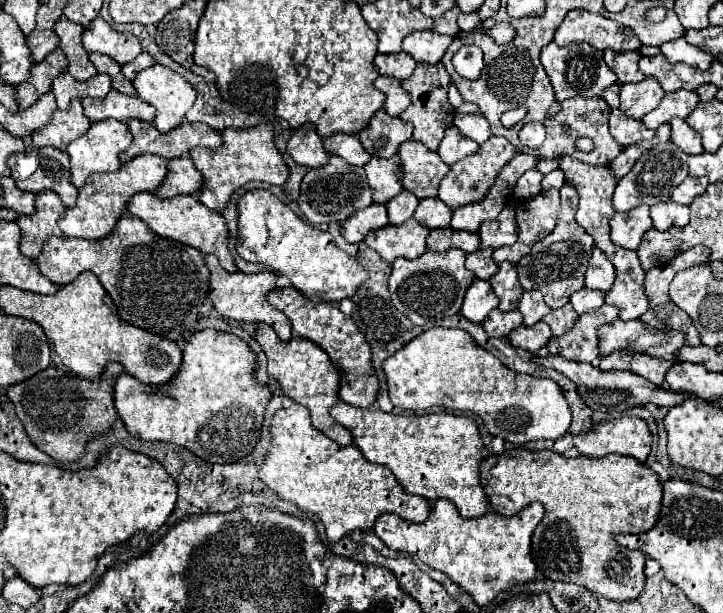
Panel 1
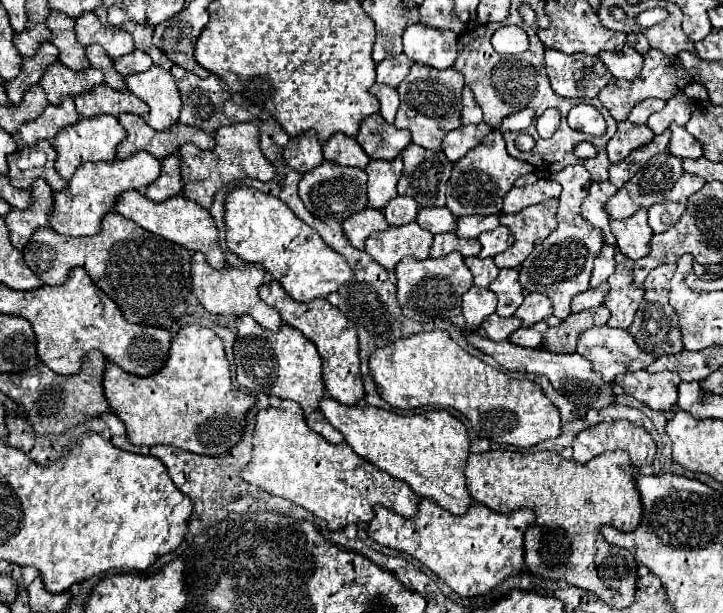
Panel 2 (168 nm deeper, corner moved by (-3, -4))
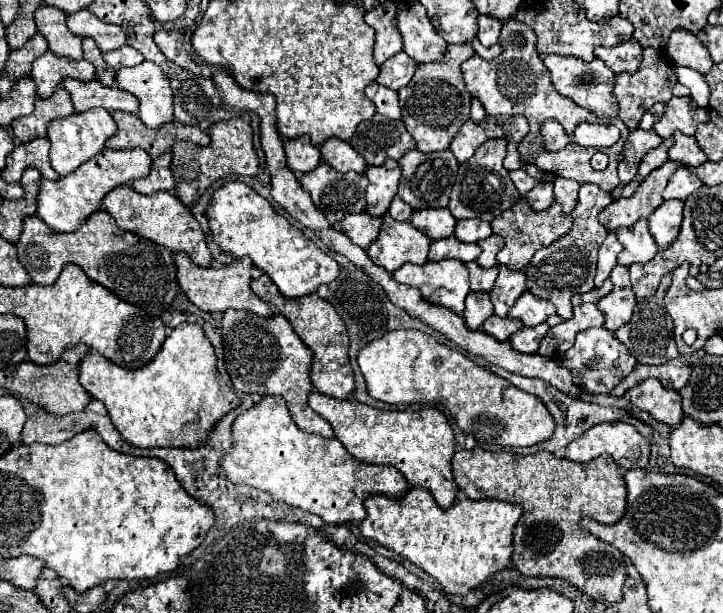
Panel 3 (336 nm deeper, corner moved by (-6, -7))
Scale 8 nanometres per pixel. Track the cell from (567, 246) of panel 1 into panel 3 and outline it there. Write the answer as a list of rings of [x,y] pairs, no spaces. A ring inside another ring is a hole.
[[[582,183],[578,191],[578,203],[572,209],[572,229],[558,241],[536,251],[530,265],[526,267],[528,291],[532,291],[536,297],[552,301],[556,305],[556,313],[562,319],[572,317],[572,295],[588,293],[594,289],[596,255],[600,245],[604,243],[604,237],[608,235],[608,229],[598,221],[598,213],[608,203],[612,203],[612,195],[608,191],[602,191],[594,183]]]

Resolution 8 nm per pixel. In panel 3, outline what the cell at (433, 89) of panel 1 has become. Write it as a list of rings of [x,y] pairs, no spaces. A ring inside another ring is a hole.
[[[449,44],[448,55],[442,63],[418,65],[410,85],[398,91],[402,121],[408,133],[416,139],[416,149],[422,153],[434,153],[448,149],[452,137],[470,119],[470,93],[464,87],[460,65],[472,57],[474,49],[469,44]]]

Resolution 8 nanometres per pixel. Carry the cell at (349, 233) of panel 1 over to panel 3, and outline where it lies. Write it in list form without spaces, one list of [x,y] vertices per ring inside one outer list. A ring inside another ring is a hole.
[[[354,213],[352,217],[344,217],[340,229],[344,235],[350,237],[352,243],[366,249],[378,237],[380,225],[382,225],[382,217],[372,217],[368,213]]]

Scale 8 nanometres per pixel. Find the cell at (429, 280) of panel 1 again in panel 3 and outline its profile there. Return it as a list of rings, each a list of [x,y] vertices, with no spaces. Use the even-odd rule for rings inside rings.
[[[454,259],[440,261],[440,263],[426,261],[424,265],[404,263],[400,269],[394,271],[394,279],[400,281],[400,283],[404,283],[404,285],[410,285],[410,287],[420,289],[422,299],[428,301],[430,305],[446,307],[446,309],[454,311],[456,315],[462,315],[464,313],[464,299],[470,293],[470,283],[468,283],[466,265],[462,261],[454,261]]]

